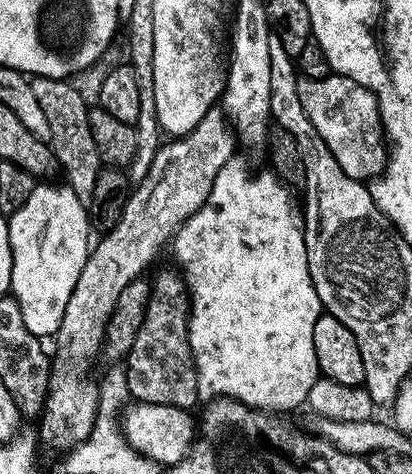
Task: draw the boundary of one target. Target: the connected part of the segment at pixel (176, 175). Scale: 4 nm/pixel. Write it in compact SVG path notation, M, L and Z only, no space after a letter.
M218 106L210 108L188 135L159 147L148 174L131 191L116 226L91 247L56 333L58 349L52 352L50 391L40 417L41 435L47 436L45 440L43 436L44 446L68 450L88 438L99 408L99 385L90 377L90 371L94 359L103 351L108 318L116 306L116 298L120 298L124 286L145 273L142 271L157 258L158 251L165 244L167 247L186 220L204 206L208 194L212 194L216 174L220 174L224 162L236 155L234 144L234 129L225 111Z

